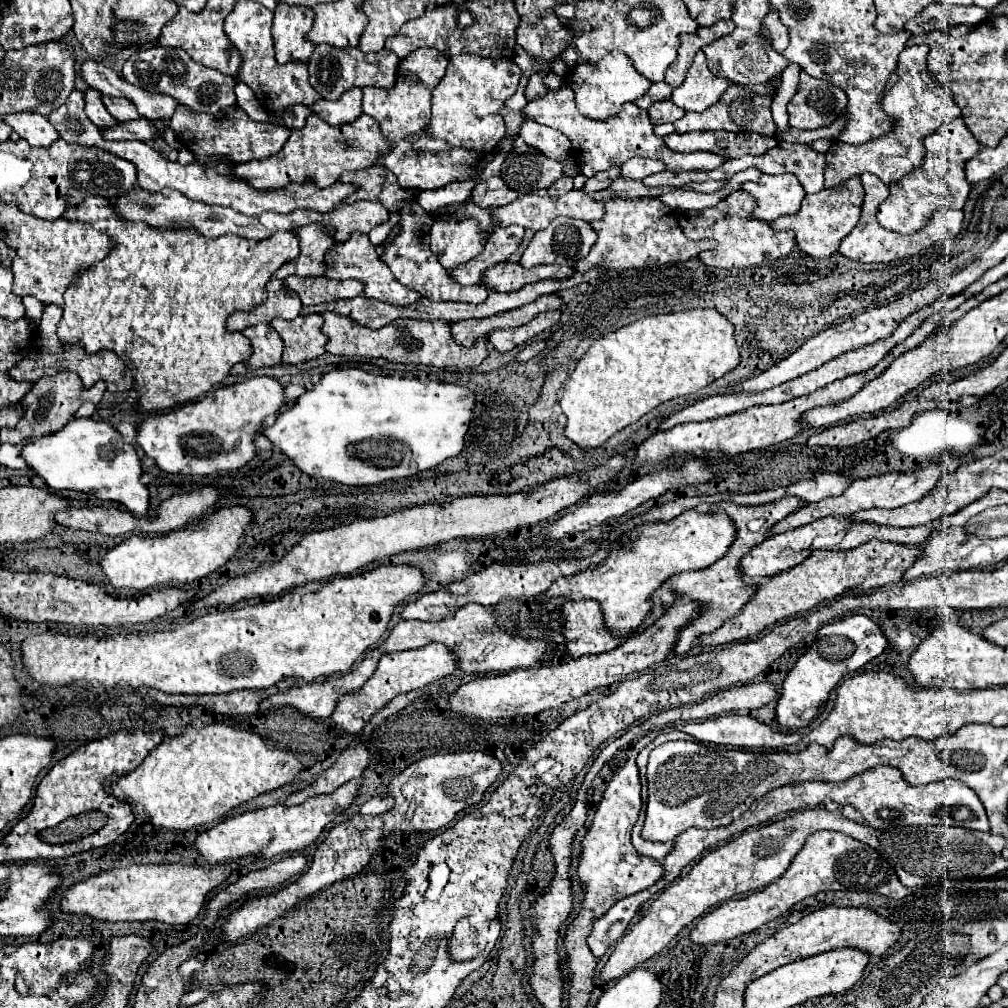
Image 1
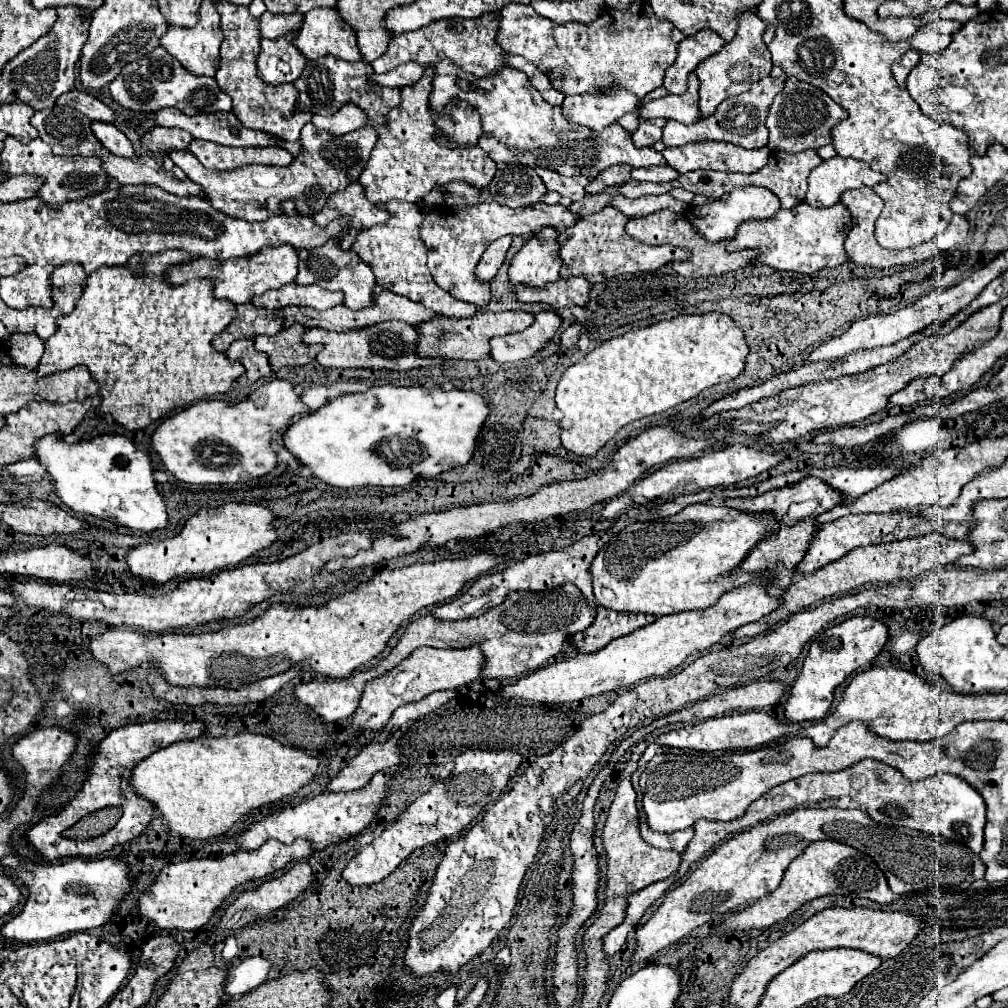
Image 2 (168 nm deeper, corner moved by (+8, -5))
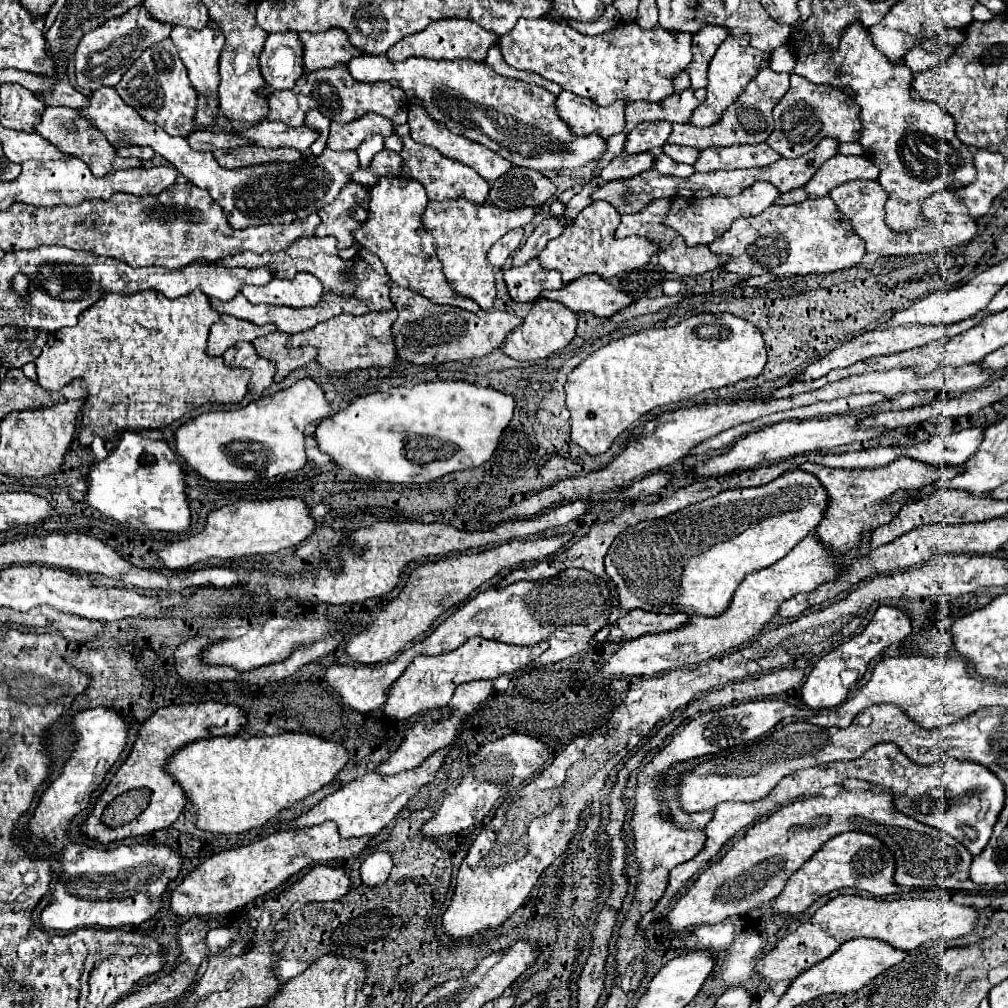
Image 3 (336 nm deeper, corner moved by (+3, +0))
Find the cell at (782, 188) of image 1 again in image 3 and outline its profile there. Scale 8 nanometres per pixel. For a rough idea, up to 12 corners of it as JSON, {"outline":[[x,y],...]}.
{"outline":[[767,181],[735,197],[671,197],[663,225],[709,245],[779,197]]}

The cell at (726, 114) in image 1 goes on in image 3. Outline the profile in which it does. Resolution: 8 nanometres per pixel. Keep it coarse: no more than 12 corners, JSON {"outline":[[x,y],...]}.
{"outline":[[769,67],[705,129],[673,123],[671,145],[763,143],[789,75]]}

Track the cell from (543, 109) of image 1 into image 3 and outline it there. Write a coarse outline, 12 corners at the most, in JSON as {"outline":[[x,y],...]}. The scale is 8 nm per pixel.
{"outline":[[359,55],[455,135],[519,167],[575,169],[607,149],[575,137],[555,95],[471,59]]}

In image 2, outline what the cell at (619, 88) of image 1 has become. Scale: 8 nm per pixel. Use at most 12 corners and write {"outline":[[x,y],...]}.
{"outline":[[624,88],[566,96],[562,110],[574,124],[604,130],[638,96]]}

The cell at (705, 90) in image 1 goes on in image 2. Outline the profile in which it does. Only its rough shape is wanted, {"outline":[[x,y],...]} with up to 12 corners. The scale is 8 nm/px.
{"outline":[[692,72],[682,96],[664,96],[642,106],[642,118],[682,124],[700,120],[698,76]]}

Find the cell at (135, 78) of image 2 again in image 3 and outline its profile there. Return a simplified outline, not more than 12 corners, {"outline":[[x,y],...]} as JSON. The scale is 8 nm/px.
{"outline":[[171,39],[115,89],[169,135],[195,129],[197,95]]}

